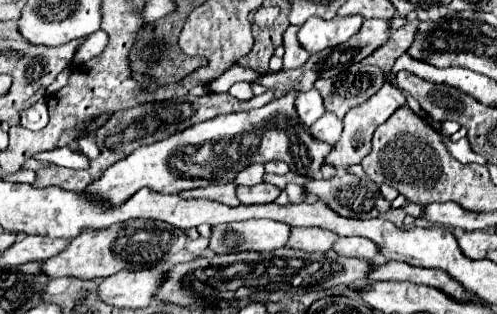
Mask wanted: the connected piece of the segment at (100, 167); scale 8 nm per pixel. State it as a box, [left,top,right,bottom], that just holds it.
[36,91,274,191]

